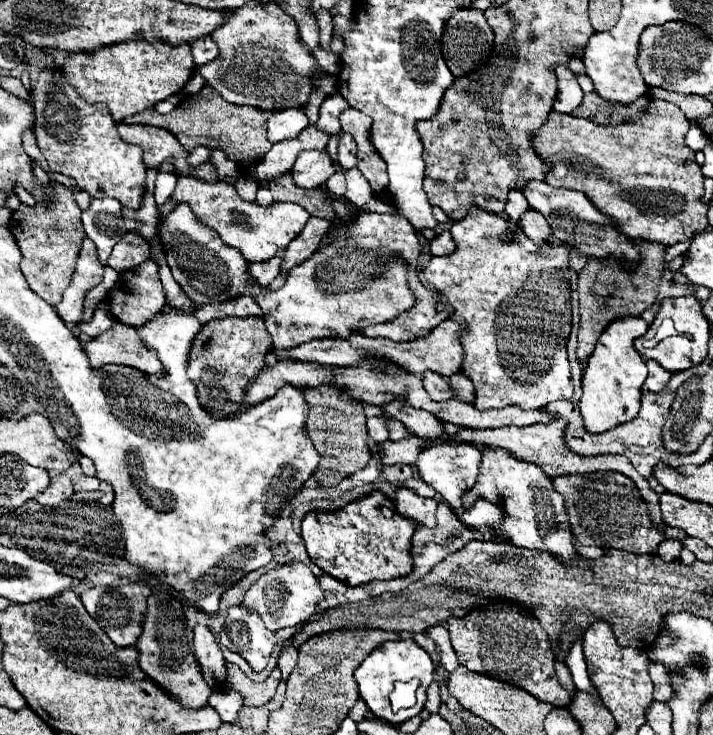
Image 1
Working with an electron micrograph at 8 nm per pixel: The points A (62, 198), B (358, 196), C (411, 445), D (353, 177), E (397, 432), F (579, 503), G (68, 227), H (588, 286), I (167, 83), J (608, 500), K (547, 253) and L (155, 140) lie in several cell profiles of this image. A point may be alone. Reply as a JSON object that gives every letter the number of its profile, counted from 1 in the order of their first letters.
{"A":1,"B":2,"C":3,"D":2,"E":4,"F":5,"G":1,"H":6,"I":7,"J":5,"K":8,"L":9}

